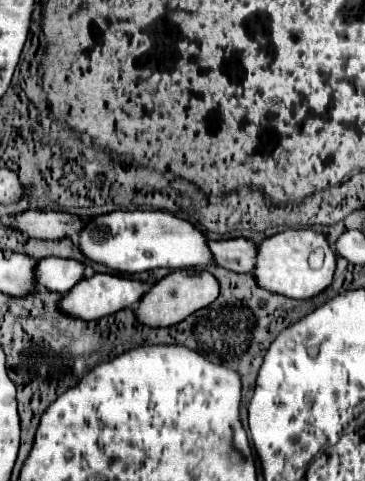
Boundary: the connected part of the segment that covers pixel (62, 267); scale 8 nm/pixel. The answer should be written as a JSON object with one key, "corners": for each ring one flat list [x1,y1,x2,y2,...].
{"corners":[[45,257,39,259,33,271,33,281,37,287,47,291,65,293,77,279,85,277,85,265,75,259,57,259,57,257]]}

